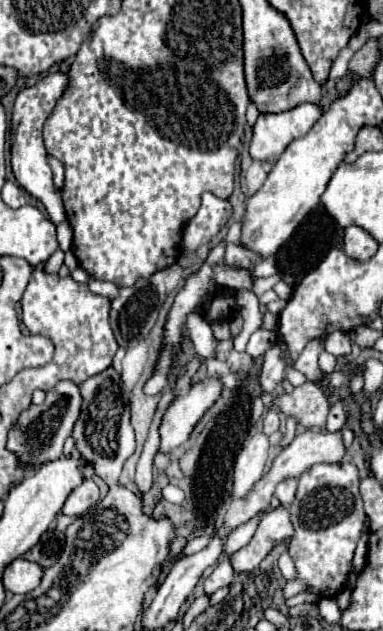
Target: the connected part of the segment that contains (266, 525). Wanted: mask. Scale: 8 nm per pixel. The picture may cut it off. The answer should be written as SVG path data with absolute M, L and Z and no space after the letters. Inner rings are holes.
M278 505L276 509L266 511L262 517L252 541L236 551L230 561L236 573L240 571L252 571L260 565L260 561L282 541L292 539L294 535L294 525L290 521L290 511L286 505Z

